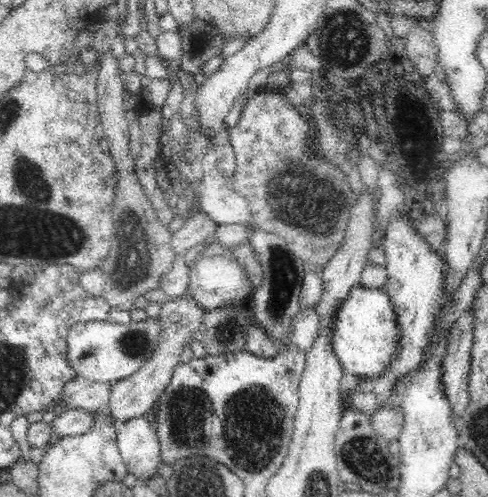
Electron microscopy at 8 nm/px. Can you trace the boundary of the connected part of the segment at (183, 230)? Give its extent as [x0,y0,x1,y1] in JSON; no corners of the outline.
[169,211,219,255]

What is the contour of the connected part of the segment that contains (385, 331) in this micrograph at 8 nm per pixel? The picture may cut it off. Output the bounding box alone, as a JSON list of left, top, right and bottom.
[331,286,401,380]

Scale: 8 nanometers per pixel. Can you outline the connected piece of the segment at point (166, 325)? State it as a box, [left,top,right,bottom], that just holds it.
[105,298,206,425]

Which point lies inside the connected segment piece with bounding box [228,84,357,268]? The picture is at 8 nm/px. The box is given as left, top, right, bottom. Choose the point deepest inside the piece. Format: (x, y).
(290, 194)

